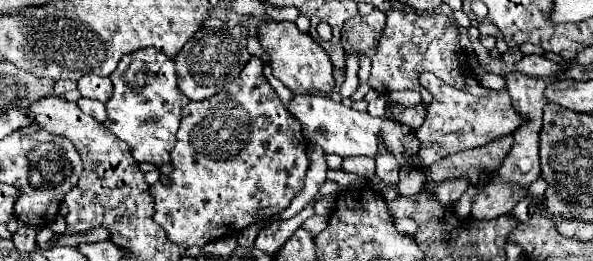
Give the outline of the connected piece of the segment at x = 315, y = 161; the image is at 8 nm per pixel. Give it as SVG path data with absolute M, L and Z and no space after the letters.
M311 145L309 151L307 151L307 155L309 155L309 171L307 171L307 177L305 177L305 187L291 201L291 207L287 207L287 211L279 213L277 219L289 219L289 217L297 215L317 195L317 191L325 183L325 177L327 177L327 171L329 171L327 161L325 161L325 153L321 151L321 147Z

